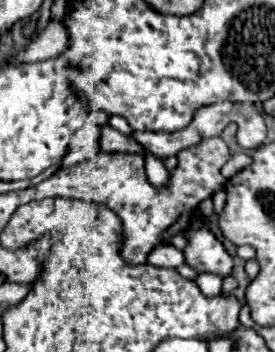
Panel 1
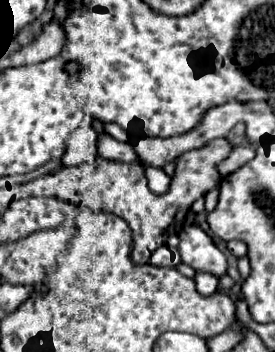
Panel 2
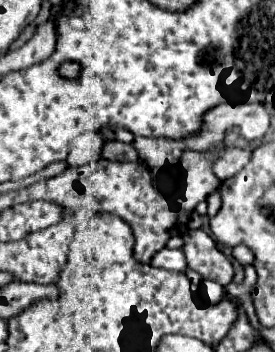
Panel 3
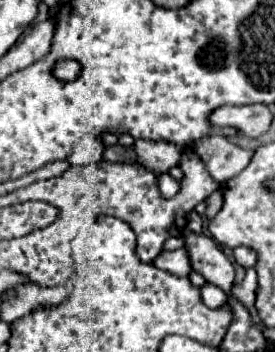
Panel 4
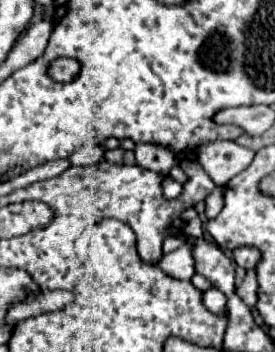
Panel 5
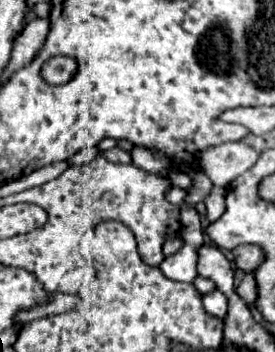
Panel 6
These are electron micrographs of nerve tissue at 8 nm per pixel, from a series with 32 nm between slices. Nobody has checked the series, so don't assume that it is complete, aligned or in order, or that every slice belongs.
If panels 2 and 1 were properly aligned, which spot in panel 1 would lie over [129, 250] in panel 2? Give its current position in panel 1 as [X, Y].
[122, 246]

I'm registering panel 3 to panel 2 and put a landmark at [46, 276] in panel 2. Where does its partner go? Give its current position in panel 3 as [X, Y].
[49, 275]

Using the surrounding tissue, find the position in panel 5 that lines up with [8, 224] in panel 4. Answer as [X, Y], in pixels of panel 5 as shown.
[8, 224]

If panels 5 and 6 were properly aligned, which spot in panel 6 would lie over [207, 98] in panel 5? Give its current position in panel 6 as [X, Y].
[205, 97]

